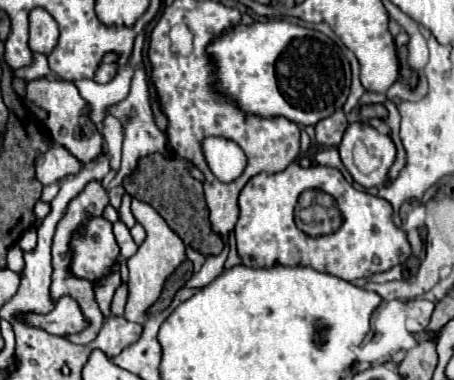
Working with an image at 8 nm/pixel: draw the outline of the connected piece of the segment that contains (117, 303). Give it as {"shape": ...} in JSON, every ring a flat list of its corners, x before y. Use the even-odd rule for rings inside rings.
{"shape":[[122,282,112,299,111,312,116,316,122,316,125,309,125,304,128,297,128,286,127,283]]}

